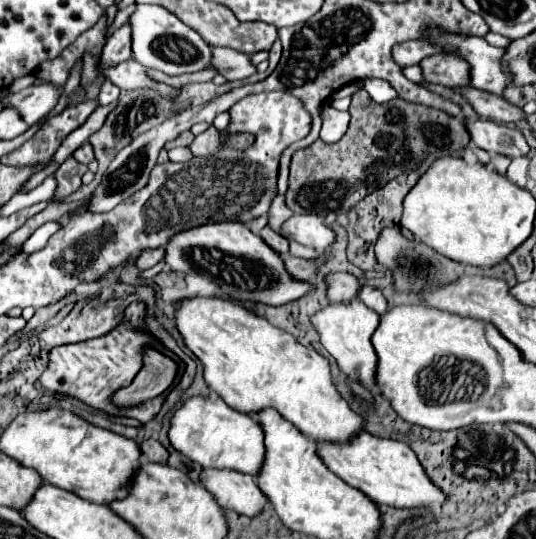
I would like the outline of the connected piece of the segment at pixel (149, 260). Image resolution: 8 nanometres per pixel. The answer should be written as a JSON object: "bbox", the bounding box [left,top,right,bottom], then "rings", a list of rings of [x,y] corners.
{"bbox":[135,247,163,271],"rings":[[[159,247],[159,249],[143,251],[135,265],[137,265],[137,269],[139,269],[139,271],[143,271],[143,269],[151,269],[151,267],[153,267],[153,265],[157,265],[161,259],[163,259],[163,249]]]}

